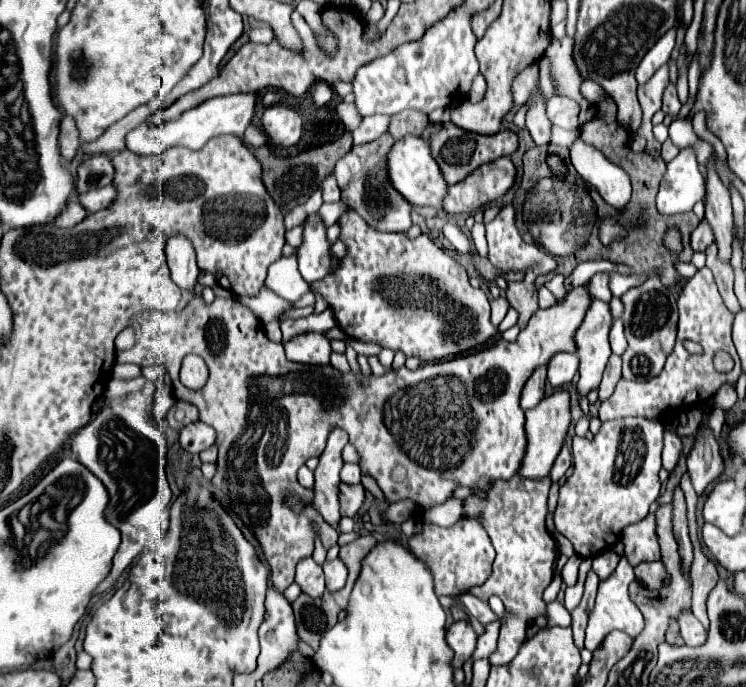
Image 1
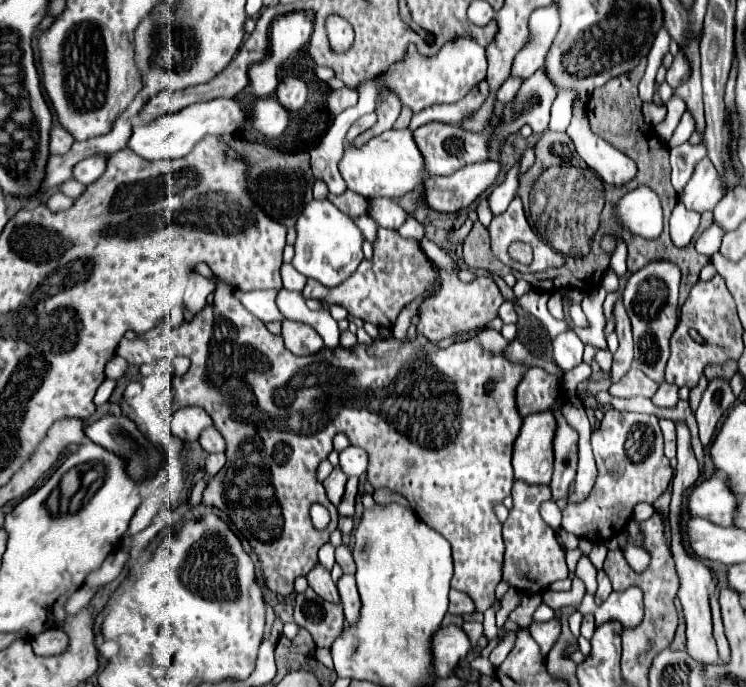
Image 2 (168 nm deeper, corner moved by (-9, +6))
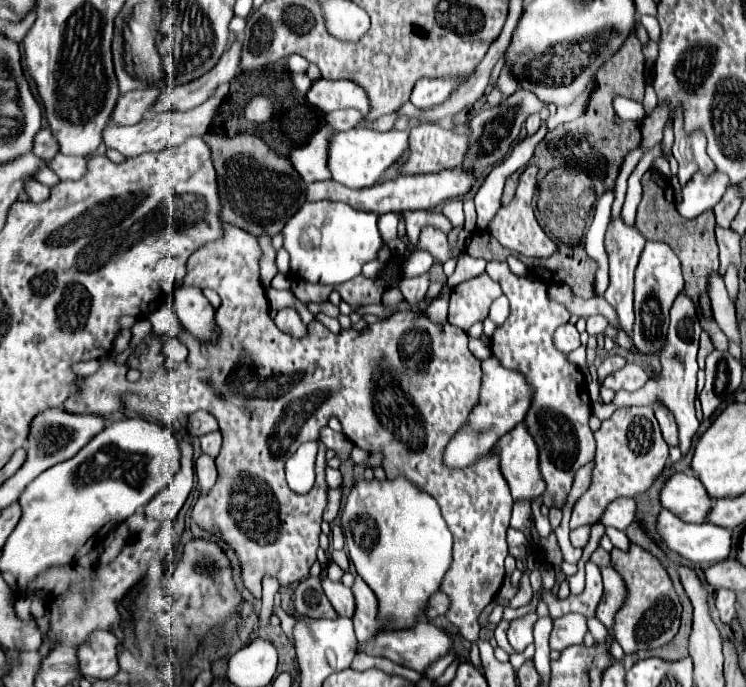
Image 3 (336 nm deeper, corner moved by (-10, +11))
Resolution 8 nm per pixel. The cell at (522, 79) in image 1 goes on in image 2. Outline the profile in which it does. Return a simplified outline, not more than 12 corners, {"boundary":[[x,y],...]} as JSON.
{"boundary":[[509,78],[499,96],[499,100],[509,102],[515,98],[517,90],[523,84],[523,78]]}

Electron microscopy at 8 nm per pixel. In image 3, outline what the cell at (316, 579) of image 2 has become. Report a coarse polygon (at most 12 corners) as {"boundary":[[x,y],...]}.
{"boundary":[[322,579],[322,587],[334,611],[352,619],[354,593],[346,585]]}

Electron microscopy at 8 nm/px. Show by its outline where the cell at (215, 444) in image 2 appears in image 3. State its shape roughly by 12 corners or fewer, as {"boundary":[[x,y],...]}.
{"boundary":[[220,431],[200,437],[202,451],[216,457],[222,447]]}

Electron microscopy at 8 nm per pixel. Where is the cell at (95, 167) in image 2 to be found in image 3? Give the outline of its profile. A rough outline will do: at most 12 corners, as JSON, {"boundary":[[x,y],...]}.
{"boundary":[[56,155],[48,165],[60,179],[82,177],[86,159]]}

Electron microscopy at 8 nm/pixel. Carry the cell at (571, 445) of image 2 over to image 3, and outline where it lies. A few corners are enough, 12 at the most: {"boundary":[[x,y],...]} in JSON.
{"boundary":[[504,261],[490,337],[532,387],[542,503],[562,509],[596,451],[584,373],[554,345],[570,313]]}

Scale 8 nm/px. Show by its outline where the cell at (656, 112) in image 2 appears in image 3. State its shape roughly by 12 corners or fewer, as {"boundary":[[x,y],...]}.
{"boundary":[[614,97],[614,111],[624,121],[640,121],[644,109],[640,103]]}

